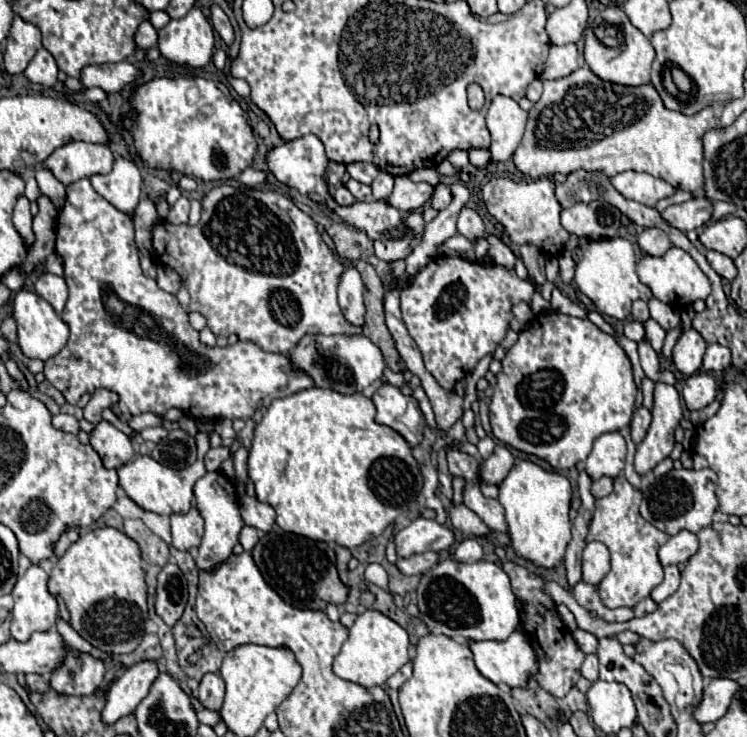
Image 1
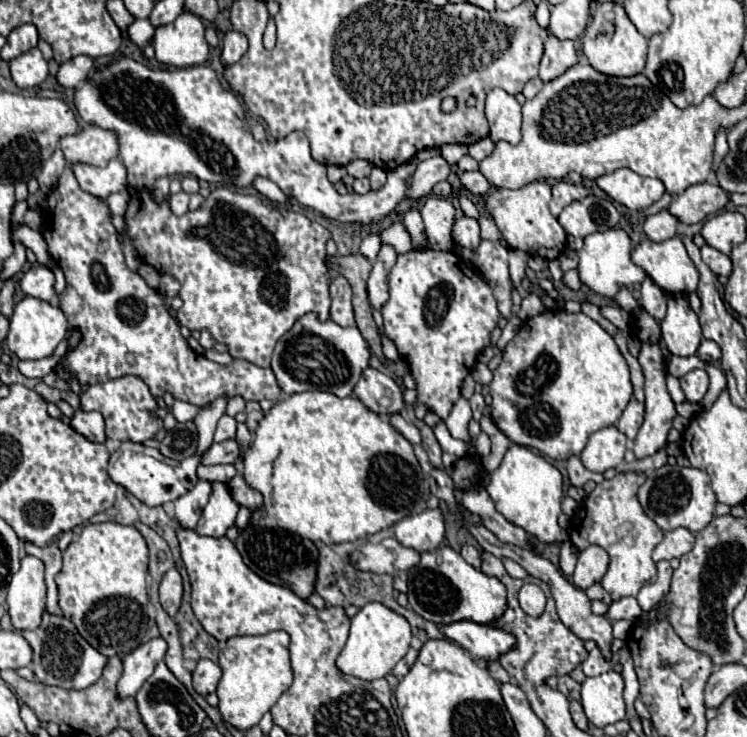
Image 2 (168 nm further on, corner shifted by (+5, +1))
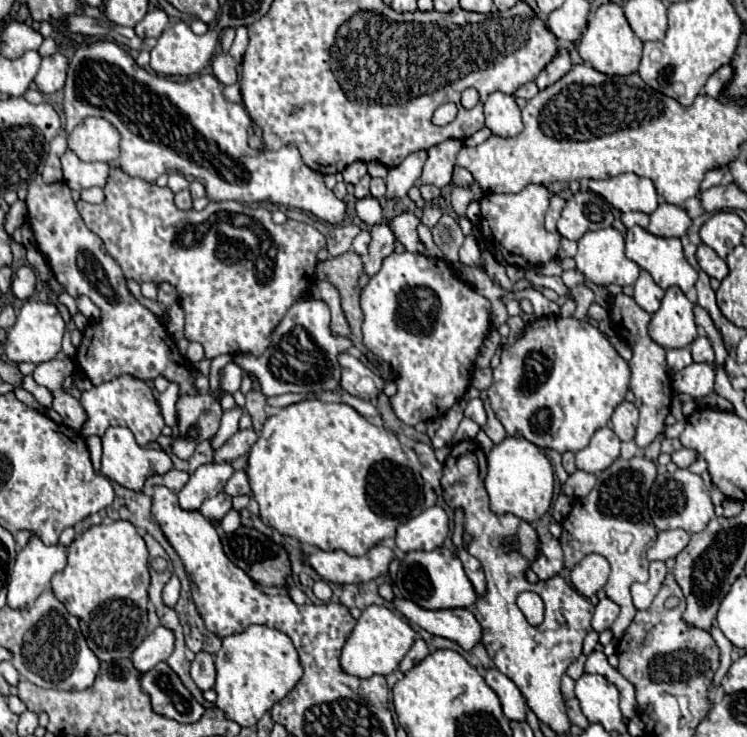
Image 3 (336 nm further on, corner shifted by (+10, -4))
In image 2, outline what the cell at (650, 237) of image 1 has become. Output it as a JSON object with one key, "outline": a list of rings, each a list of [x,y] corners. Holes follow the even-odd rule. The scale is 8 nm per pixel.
{"outline":[[[664,210],[660,214],[654,214],[654,216],[646,218],[646,222],[644,222],[644,234],[652,242],[664,242],[664,240],[676,236],[678,224],[680,222],[668,210]]]}

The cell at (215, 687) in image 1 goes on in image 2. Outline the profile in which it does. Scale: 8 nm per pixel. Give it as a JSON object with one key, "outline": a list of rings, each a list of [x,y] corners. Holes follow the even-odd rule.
{"outline":[[[200,660],[194,674],[192,674],[192,682],[194,682],[194,690],[200,696],[208,696],[212,692],[216,692],[216,686],[220,682],[222,670],[216,662],[212,660]]]}

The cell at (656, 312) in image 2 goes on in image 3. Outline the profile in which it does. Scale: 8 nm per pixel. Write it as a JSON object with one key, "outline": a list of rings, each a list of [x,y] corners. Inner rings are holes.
{"outline":[[[641,271],[633,289],[635,289],[633,299],[637,301],[639,307],[643,307],[647,313],[655,313],[659,309],[665,291],[653,281],[653,277],[647,271]]]}

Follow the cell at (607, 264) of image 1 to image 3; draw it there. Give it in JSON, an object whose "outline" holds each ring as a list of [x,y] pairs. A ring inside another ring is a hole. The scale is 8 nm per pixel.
{"outline":[[[605,227],[605,229],[597,229],[597,231],[587,231],[579,241],[579,251],[575,255],[577,261],[577,269],[593,283],[597,285],[609,285],[609,283],[617,283],[621,287],[625,285],[633,285],[639,277],[639,265],[633,263],[631,259],[625,257],[625,239],[623,235],[615,229],[615,227]]]}

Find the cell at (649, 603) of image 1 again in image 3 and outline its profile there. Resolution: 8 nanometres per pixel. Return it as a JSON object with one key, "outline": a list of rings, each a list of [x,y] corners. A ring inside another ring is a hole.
{"outline":[[[601,599],[593,613],[593,631],[601,633],[601,631],[609,629],[613,625],[613,621],[617,619],[617,615],[619,615],[617,603],[613,603],[611,599]]]}

